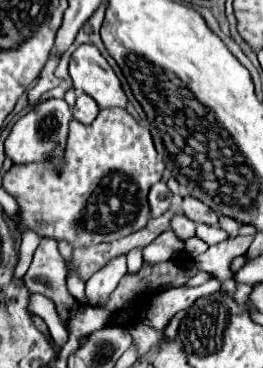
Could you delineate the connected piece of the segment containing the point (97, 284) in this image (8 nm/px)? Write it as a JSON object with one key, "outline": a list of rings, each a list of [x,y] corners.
{"outline":[[[115,256],[105,264],[105,268],[99,268],[89,280],[87,280],[87,298],[93,306],[99,306],[107,300],[107,296],[115,290],[121,276],[127,272],[127,256]]]}

